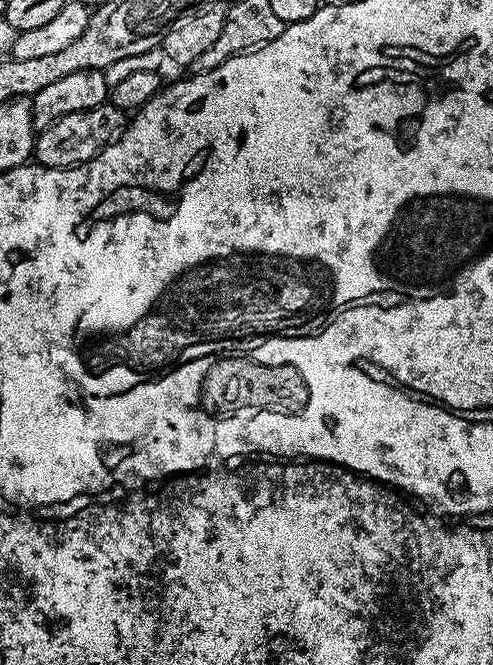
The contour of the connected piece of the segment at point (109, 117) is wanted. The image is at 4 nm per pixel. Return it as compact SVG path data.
M111 102L94 106L90 110L82 110L74 114L66 114L66 118L58 118L50 126L39 129L34 145L34 160L43 168L74 168L92 160L103 152L107 144L111 144L126 127L126 112Z

